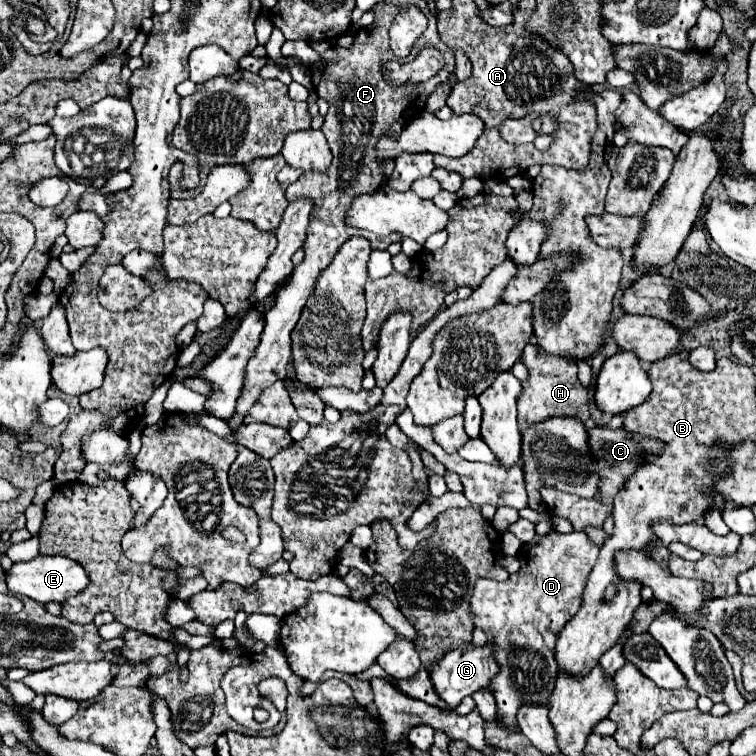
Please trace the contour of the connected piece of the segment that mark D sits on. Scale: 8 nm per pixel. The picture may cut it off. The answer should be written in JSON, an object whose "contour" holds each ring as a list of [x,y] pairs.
{"contour":[[[550,531],[542,537],[536,537],[532,543],[522,545],[520,549],[520,571],[510,575],[508,581],[494,581],[494,579],[476,579],[474,593],[470,599],[470,613],[472,621],[478,629],[484,631],[488,637],[488,643],[496,643],[496,661],[500,663],[500,671],[496,673],[496,679],[490,683],[490,693],[496,699],[498,713],[496,717],[504,725],[516,727],[516,711],[524,703],[532,705],[548,705],[550,695],[556,685],[558,667],[556,667],[556,655],[552,655],[552,647],[556,645],[556,639],[564,625],[576,615],[582,603],[582,589],[586,585],[586,579],[598,559],[600,547],[596,543],[588,543],[588,535],[582,531],[572,531],[568,535]]]}

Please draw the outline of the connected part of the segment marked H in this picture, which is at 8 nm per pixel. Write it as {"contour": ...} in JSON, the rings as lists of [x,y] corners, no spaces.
{"contour":[[[528,343],[522,353],[522,363],[526,367],[534,367],[534,375],[524,383],[524,391],[518,399],[518,425],[520,431],[550,419],[550,417],[576,417],[580,421],[590,419],[590,399],[588,389],[578,381],[578,365],[574,361],[548,355],[536,347],[536,343]]]}

